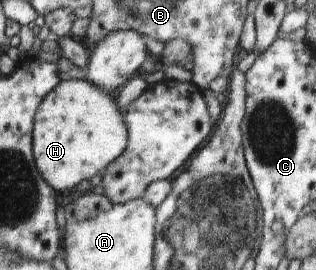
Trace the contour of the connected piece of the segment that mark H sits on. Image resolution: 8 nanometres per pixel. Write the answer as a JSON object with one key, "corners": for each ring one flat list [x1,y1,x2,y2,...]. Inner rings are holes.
{"corners":[[87,79,60,80,40,102,34,117,31,134,35,164,44,181,55,191,74,189,84,179,92,179,98,172,102,173,110,162,122,155,127,146,127,127,116,99]]}

